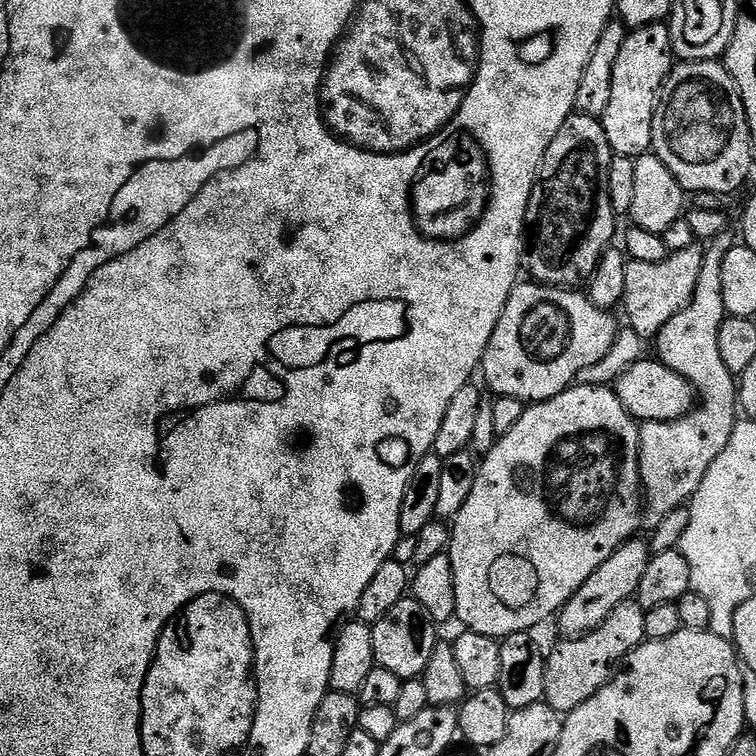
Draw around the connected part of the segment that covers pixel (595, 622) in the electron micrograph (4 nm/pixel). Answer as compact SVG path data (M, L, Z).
M640 538L626 541L610 558L606 558L606 562L602 562L602 566L598 566L598 570L594 570L594 574L590 574L590 578L586 578L586 582L582 582L582 586L573 594L570 602L560 609L559 635L564 638L585 636L587 632L593 632L595 628L602 626L602 622L610 618L615 608L635 597L642 582L642 574L646 574L646 566L652 558L653 553L645 541L644 544Z

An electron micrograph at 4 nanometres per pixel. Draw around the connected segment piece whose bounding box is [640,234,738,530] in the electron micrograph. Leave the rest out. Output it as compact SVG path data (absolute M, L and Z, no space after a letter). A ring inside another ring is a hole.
M731 235L719 236L707 245L702 262L702 274L698 274L698 286L694 286L692 301L683 308L654 338L655 355L674 374L682 374L692 385L698 403L688 415L668 424L640 424L640 483L642 485L642 524L654 530L674 510L685 507L702 486L706 470L726 450L730 434L738 419L736 390L737 377L726 370L722 353L718 351L718 330L726 318L722 302L722 258L734 246Z

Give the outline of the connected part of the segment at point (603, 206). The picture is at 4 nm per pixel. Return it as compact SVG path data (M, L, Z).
M573 114L554 134L554 142L544 155L540 164L540 174L536 188L526 210L526 247L522 253L522 268L529 272L531 279L549 288L571 288L580 290L596 275L596 267L605 252L613 247L618 217L610 202L608 175L614 153L606 138L603 123L594 116Z

